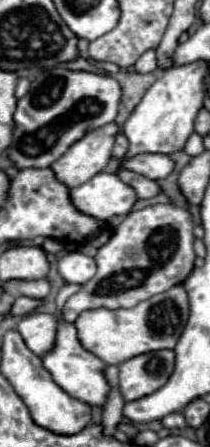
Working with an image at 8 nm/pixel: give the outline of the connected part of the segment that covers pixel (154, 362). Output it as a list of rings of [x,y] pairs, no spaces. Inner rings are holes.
[[[169,349],[137,355],[123,363],[125,401],[137,401],[163,387],[173,373],[175,355]]]

